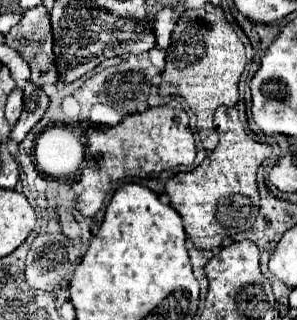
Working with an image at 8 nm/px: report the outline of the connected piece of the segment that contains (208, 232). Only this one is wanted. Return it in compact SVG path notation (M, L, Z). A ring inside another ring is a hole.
M220 105L214 113L214 129L220 133L216 149L208 151L206 159L196 169L176 173L166 183L170 205L182 215L186 235L198 249L220 247L226 237L236 235L230 221L248 215L248 211L258 205L256 171L272 153L270 145L258 143L246 135L246 131L240 127L236 107Z

